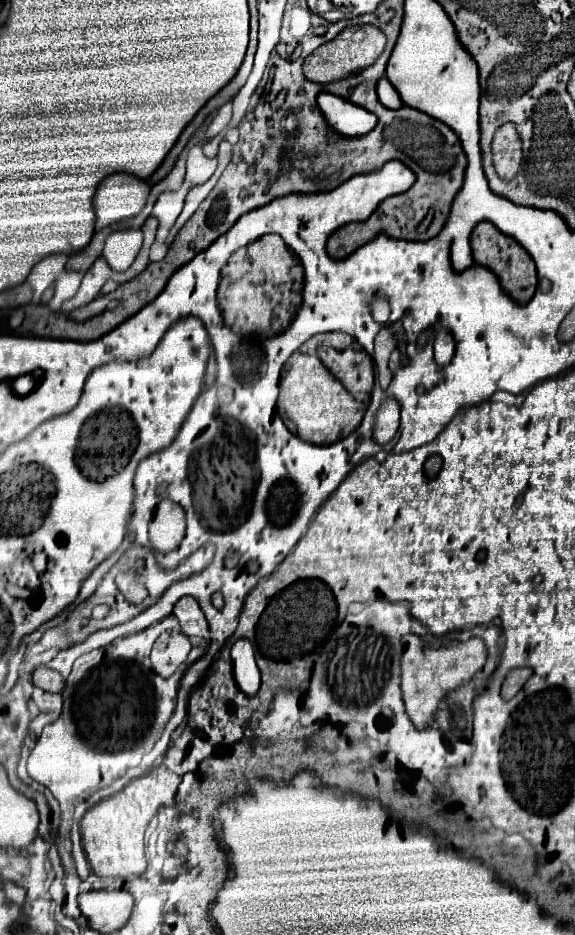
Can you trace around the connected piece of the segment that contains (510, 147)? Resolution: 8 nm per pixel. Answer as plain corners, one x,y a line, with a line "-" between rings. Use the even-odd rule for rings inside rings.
505,123
492,141
492,157
496,173
502,179
513,179
524,162
522,142
512,123

